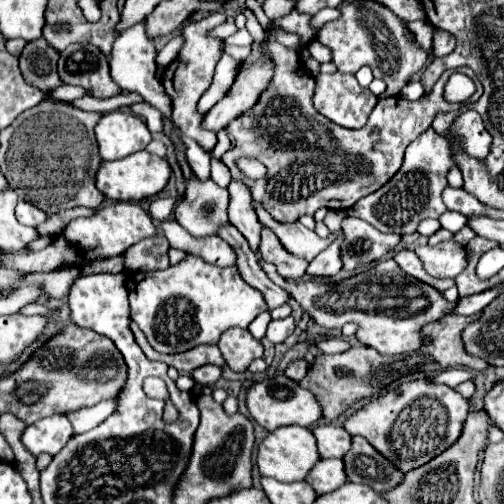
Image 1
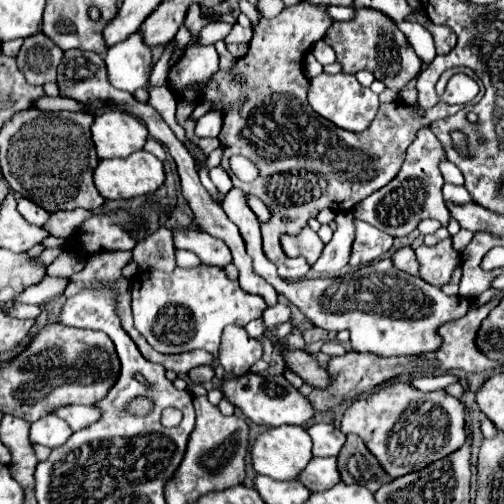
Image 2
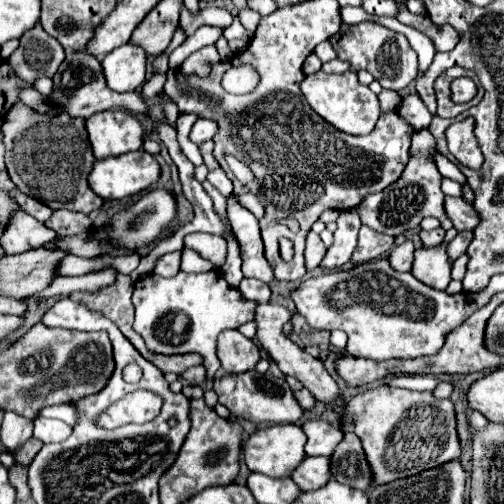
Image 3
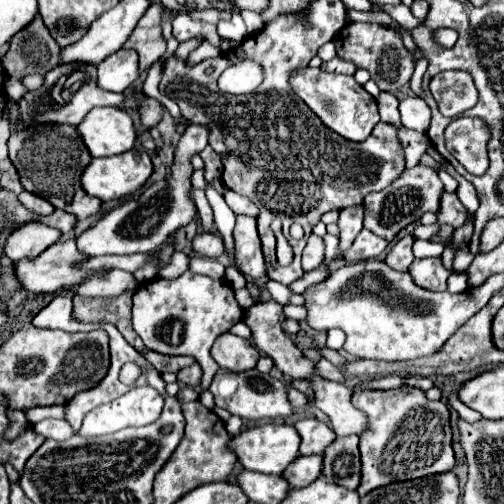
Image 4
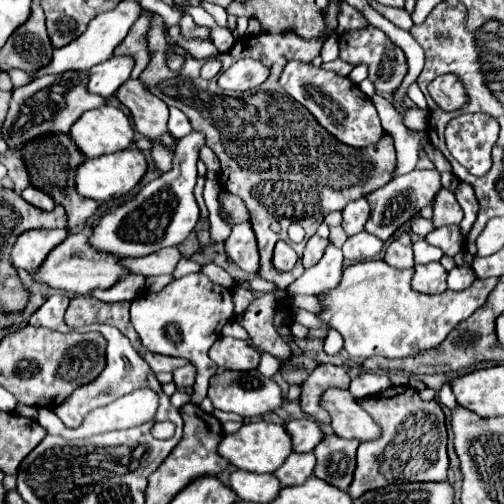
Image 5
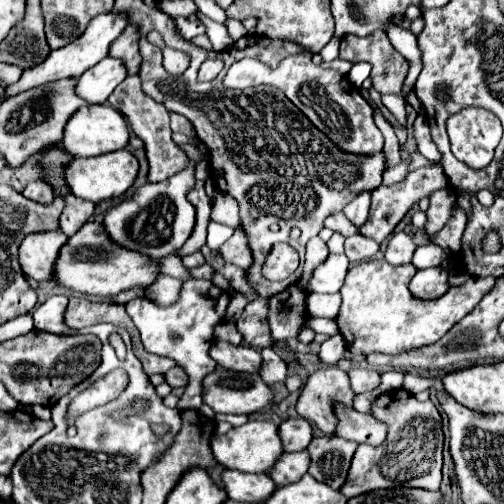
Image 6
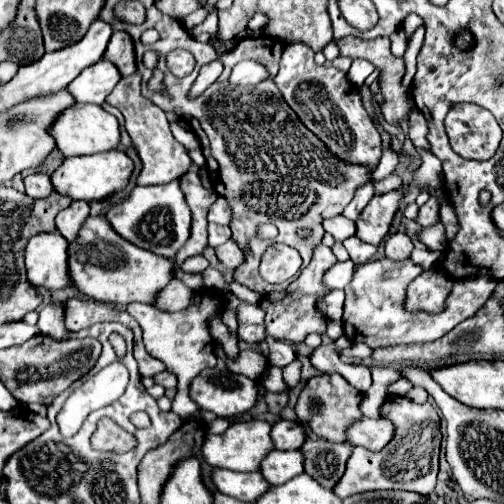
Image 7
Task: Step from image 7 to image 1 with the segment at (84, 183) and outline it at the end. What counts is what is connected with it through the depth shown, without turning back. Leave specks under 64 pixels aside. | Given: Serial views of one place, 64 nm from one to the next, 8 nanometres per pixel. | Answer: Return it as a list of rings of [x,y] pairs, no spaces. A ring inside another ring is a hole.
[[[142,150],[142,152],[130,154],[122,160],[102,162],[102,166],[96,174],[96,186],[110,200],[144,200],[144,198],[150,198],[150,196],[162,192],[170,180],[170,174],[172,174],[172,168],[166,158],[154,156],[146,150]]]

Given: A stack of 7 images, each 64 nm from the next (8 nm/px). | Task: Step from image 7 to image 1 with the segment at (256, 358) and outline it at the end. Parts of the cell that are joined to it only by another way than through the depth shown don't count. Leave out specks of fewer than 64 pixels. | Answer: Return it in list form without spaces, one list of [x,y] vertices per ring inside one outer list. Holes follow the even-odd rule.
[[[242,328],[226,330],[218,346],[234,372],[246,372],[252,360],[262,358],[262,344],[248,330]]]

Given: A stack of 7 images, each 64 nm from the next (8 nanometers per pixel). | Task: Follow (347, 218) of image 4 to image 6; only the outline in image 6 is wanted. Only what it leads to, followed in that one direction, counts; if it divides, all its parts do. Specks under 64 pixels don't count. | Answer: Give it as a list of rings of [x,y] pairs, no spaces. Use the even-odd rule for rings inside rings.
[[[362,192],[358,198],[352,200],[350,206],[344,208],[344,214],[356,228],[360,228],[368,220],[368,210],[370,210],[370,192]]]

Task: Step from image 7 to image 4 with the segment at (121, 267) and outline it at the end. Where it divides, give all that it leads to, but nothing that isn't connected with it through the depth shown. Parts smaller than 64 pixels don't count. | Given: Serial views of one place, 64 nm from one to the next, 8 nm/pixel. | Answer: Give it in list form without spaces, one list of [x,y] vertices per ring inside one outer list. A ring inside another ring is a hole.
[[[74,238],[62,240],[46,248],[40,256],[32,260],[18,260],[14,264],[14,276],[28,292],[56,292],[62,286],[72,286],[82,282],[94,272],[80,272],[72,264],[84,260],[76,252]]]

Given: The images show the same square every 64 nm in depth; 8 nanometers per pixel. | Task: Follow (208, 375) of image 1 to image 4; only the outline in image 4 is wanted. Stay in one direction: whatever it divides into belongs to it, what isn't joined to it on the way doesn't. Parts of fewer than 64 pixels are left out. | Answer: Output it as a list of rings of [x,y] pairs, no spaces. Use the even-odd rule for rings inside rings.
[[[192,364],[192,366],[178,372],[178,380],[186,386],[198,386],[200,378],[202,378],[202,368],[198,364]]]

